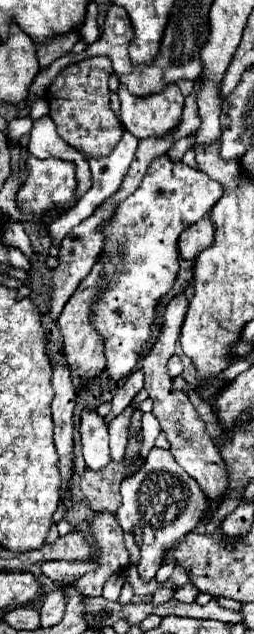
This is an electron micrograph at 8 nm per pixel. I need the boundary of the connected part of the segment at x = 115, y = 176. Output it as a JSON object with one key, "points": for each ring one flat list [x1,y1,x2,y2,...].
{"points":[[125,131,123,139,119,141,119,145,113,149,111,155,107,155,105,159,87,159,91,165,91,173,93,173,93,187,79,199,77,207,73,207,73,211,69,211,69,215,63,215,61,219,57,219,57,223,53,223,53,235,57,235,57,239,53,239,53,245,59,245,61,237,65,237,69,233,69,229,79,225,85,217,89,217,103,203,103,199,113,195,117,191,117,187,121,187,121,181,123,181,123,177,129,171,129,165,133,161,133,153,137,149,137,143,139,143,139,139,133,139,133,135,129,135]]}

